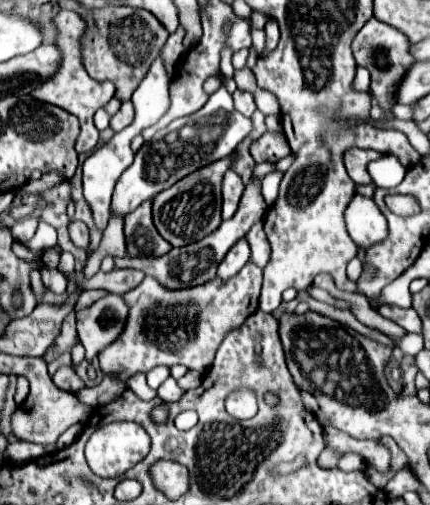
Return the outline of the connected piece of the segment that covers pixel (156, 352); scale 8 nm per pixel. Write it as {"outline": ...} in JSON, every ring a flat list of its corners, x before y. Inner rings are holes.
{"outline":[[251,261,229,281,221,281,219,277,215,277,205,285,185,291,167,291,165,287,161,287,161,283,157,283,157,279,145,277,139,287,125,293,125,301,131,307,127,327,117,341,113,341,109,347,105,347,99,353,99,363,103,373,117,373,121,379,129,379,137,371,147,373,155,365,173,367,177,363,185,365,187,369,197,369,199,373,205,373,215,359,221,339,225,339,225,335,233,331,233,327,241,327,241,323,245,323,245,319,253,315,253,311,257,311,261,279,263,279,263,269]]}

